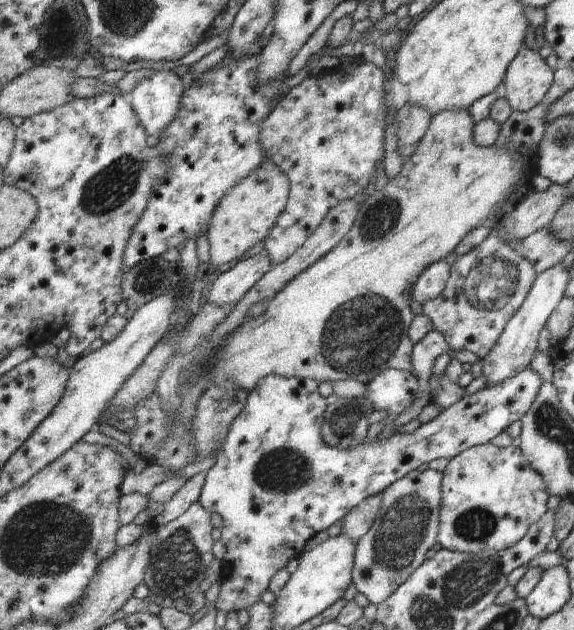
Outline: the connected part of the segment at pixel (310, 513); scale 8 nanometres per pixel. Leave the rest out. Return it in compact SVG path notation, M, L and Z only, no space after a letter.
M527 366L523 371L515 373L513 377L509 377L509 379L505 379L505 381L493 385L493 387L483 388L471 395L464 396L459 399L459 401L455 401L455 403L449 405L449 407L442 409L441 413L437 413L435 419L420 424L420 426L410 434L394 432L391 436L385 439L367 441L366 443L357 445L357 447L353 447L353 449L339 449L327 445L325 439L323 439L323 422L325 421L325 413L327 413L328 404L325 397L319 393L319 387L321 387L321 385L319 385L320 383L317 383L317 381L313 381L312 379L288 378L281 377L281 375L277 374L265 377L265 379L257 385L255 391L248 393L247 403L245 404L243 411L241 411L239 417L235 419L229 433L227 434L222 454L218 457L213 467L206 472L205 485L203 486L202 494L199 499L199 503L201 503L209 513L217 513L217 515L220 515L222 518L223 525L221 528L221 539L227 546L225 559L221 561L222 576L220 581L223 582L220 582L222 584L219 585L219 592L213 605L216 611L224 614L228 614L229 612L238 613L239 610L246 609L251 605L257 605L257 603L261 601L261 595L263 595L265 591L270 590L270 583L272 582L273 577L275 577L279 571L283 571L291 559L297 559L304 553L303 549L305 549L307 541L312 539L312 537L315 537L315 533L317 533L319 529L321 531L323 529L328 531L328 528L331 528L331 525L343 521L367 498L371 498L373 495L379 495L379 493L384 492L389 486L392 486L393 483L399 481L399 479L407 477L409 472L416 470L420 465L425 465L425 463L429 463L429 461L433 461L433 459L437 459L438 457L451 459L452 457L459 455L461 451L491 441L495 435L499 435L499 433L505 431L511 423L520 420L521 417L525 415L525 411L527 411L527 409L531 407L531 403L535 401L535 395L537 395L537 389L539 389L541 383L541 377L539 377L537 373L533 373L533 371L529 369L529 366Z

